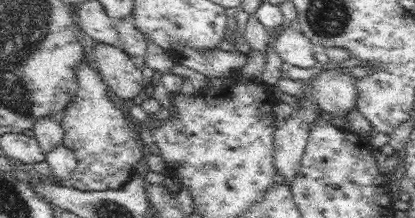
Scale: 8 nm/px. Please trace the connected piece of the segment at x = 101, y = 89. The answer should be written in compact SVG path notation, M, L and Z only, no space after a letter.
M84 53L82 60L74 66L78 92L60 116L64 129L62 144L74 152L77 160L69 184L86 191L118 189L130 180L130 176L140 172L140 158L146 152L139 144L138 130L128 116L126 106L113 99L101 74L90 67L91 56Z

